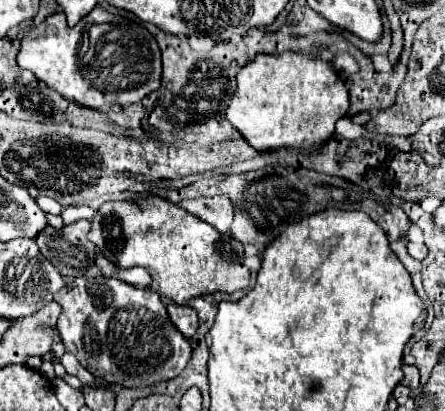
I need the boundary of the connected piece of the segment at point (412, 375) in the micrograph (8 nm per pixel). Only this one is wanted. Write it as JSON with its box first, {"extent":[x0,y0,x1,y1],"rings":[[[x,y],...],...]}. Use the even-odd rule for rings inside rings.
{"extent":[400,365,418,389],"rings":[[[404,365],[404,379],[400,381],[402,385],[410,387],[410,389],[418,389],[418,369],[414,365]]]}

